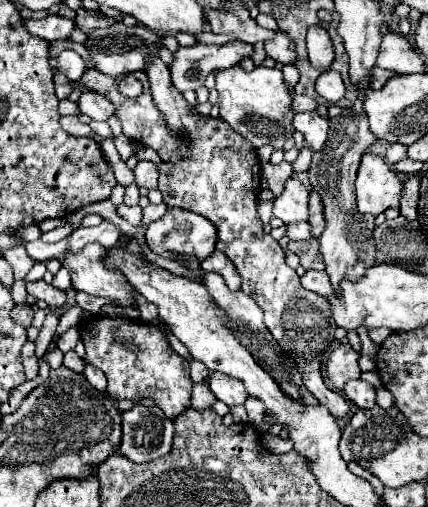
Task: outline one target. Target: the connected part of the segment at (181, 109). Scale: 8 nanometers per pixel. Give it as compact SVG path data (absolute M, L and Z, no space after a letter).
M151 57L143 71L147 73L153 101L165 115L167 129L177 133L177 139L187 145L185 157L175 163L157 165L157 189L163 193L163 201L167 205L199 213L215 225L217 251L237 253L237 271L245 279L243 293L253 297L263 309L263 321L281 349L293 355L295 361L305 361L303 367L297 367L303 375L303 385L319 399L321 405L331 411L333 417L345 417L349 413L349 403L323 383L319 371L321 355L335 339L337 325L329 313L329 301L301 287L299 275L285 263L281 245L271 235L263 233L261 219L257 215L257 193L261 187L261 163L257 149L253 149L249 141L225 125L225 121L195 113L195 107L191 107L171 85L169 69L159 57Z

